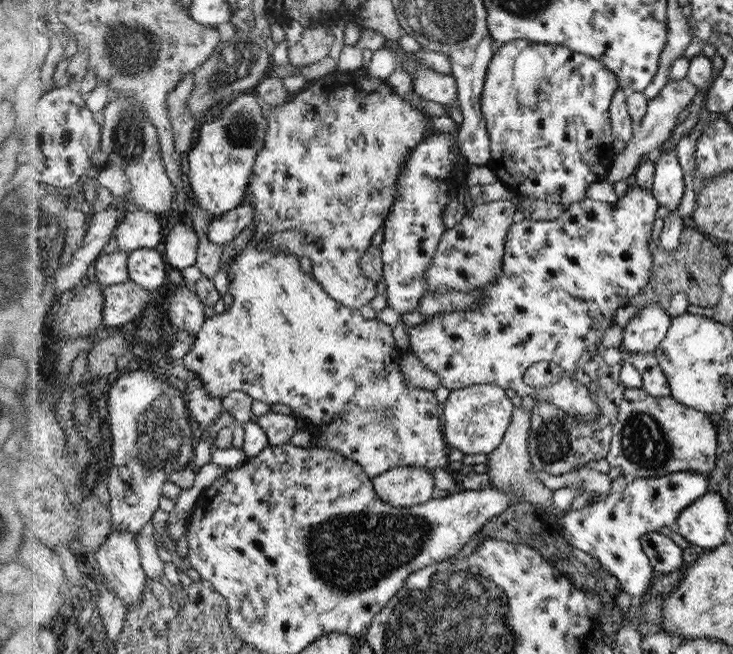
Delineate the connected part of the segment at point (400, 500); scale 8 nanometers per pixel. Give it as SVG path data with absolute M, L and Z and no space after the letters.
M399 466L371 478L376 494L390 506L416 506L432 499L434 476L425 466Z

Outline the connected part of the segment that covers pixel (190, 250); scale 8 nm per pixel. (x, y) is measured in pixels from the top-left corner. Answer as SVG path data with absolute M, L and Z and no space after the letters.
M187 219L174 227L163 245L169 263L180 270L198 264L198 250L200 236Z

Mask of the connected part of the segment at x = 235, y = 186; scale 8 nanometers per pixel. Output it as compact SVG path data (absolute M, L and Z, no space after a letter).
M255 91L238 97L230 106L223 110L218 120L202 126L198 135L198 142L189 152L188 162L190 163L189 180L191 188L198 200L198 207L207 210L213 218L220 214L226 214L240 208L246 200L246 194L251 185L254 175L257 157L260 151L266 147L267 129L269 123L266 116L268 108L260 106Z

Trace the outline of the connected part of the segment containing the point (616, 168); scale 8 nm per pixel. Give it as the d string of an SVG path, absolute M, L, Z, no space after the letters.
M669 80L666 86L661 90L661 94L654 99L650 99L647 106L647 115L637 128L635 136L624 147L622 152L617 153L616 161L612 169L607 173L606 182L616 184L620 180L626 180L634 175L637 167L644 161L645 157L656 153L664 142L671 138L673 129L676 127L678 114L688 108L696 95L698 87L694 86L690 80Z

